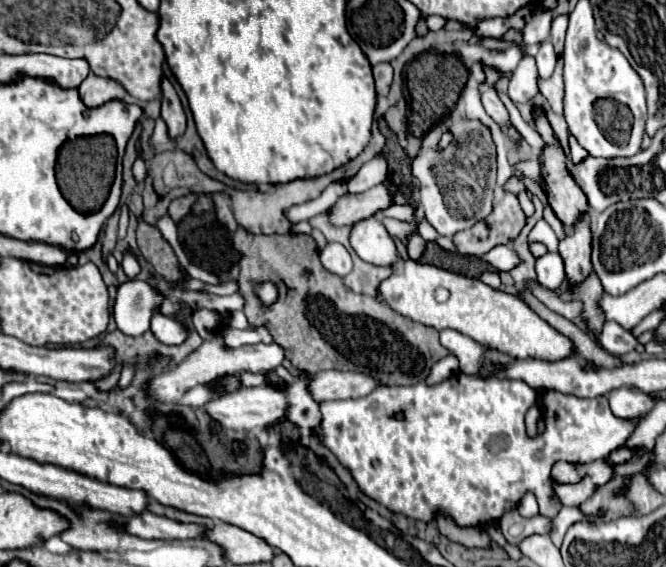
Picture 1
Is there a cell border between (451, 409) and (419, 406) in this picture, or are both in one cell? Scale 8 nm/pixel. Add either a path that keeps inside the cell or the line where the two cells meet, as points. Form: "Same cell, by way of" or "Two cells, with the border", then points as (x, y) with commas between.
Same cell, by way of (435, 406)

